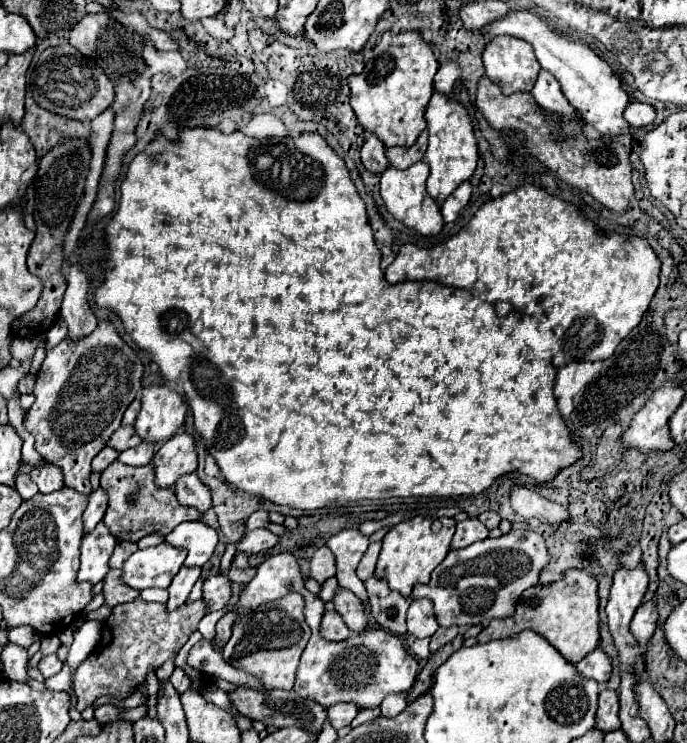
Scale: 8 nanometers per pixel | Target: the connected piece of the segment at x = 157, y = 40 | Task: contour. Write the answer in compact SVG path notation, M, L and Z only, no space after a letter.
M148 29L148 35L150 35L150 39L152 39L154 47L158 47L158 49L162 49L162 51L170 51L170 49L178 49L176 41L174 41L174 39L170 37L170 35L166 35L166 33L158 31L158 29Z

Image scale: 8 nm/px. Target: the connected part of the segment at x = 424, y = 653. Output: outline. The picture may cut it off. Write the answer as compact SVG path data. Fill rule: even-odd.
M414 639L414 641L410 643L410 651L412 651L414 655L426 659L426 657L430 655L430 651L428 651L428 639Z

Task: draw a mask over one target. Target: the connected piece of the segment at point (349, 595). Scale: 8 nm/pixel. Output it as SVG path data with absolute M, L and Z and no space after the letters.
M338 587L332 603L334 603L336 612L350 627L350 631L364 631L366 629L366 615L364 615L362 601L352 591Z

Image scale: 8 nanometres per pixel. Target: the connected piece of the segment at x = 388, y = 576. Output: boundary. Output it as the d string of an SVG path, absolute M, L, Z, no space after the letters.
M418 515L414 519L398 523L382 539L382 549L380 549L374 577L386 579L392 591L398 591L402 597L410 597L412 589L418 583L430 581L432 569L436 569L440 561L446 557L446 553L450 551L450 539L454 535L454 529L456 529L456 521L448 517L432 519L432 517Z

